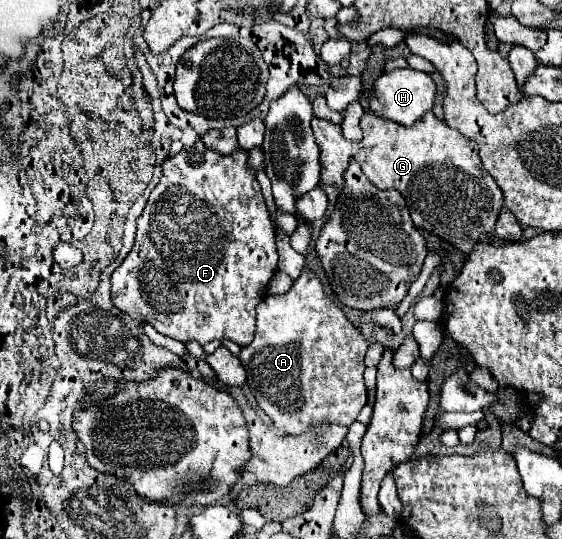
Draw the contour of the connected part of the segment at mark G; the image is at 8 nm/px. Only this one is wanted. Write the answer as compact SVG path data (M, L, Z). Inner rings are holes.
M431 111L425 113L415 125L405 127L399 123L393 123L389 119L381 119L373 113L365 113L361 119L363 139L359 142L345 140L339 125L332 124L325 119L313 119L313 133L321 147L321 179L319 187L333 187L335 191L341 191L344 187L344 172L350 159L361 163L363 173L367 173L367 179L381 191L395 189L403 195L407 201L407 209L411 213L411 219L417 229L425 229L429 233L435 233L443 241L457 247L463 255L469 255L473 247L479 243L479 237L491 235L495 229L495 223L505 209L505 197L493 177L485 173L479 157L479 147L475 141L461 135L457 129L445 125L441 119L437 119Z

